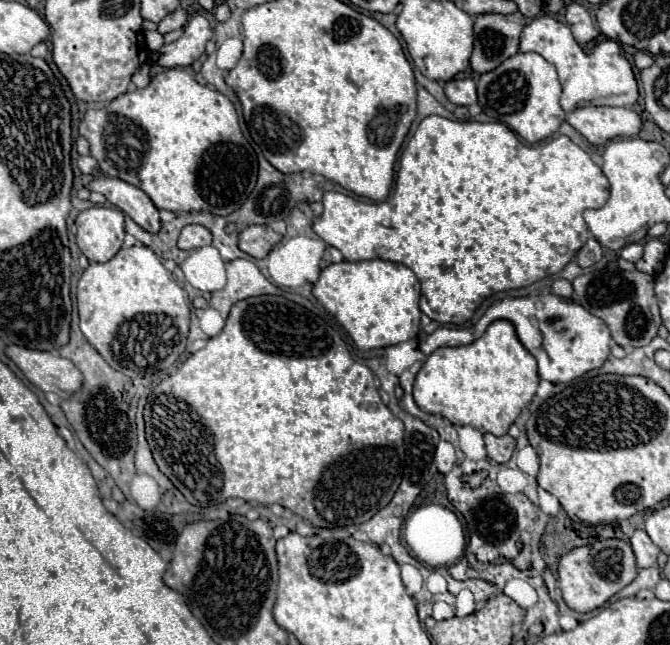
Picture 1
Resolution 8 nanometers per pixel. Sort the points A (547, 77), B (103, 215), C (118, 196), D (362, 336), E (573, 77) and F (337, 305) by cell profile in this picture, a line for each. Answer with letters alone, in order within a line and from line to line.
A
B
C
D F
E

